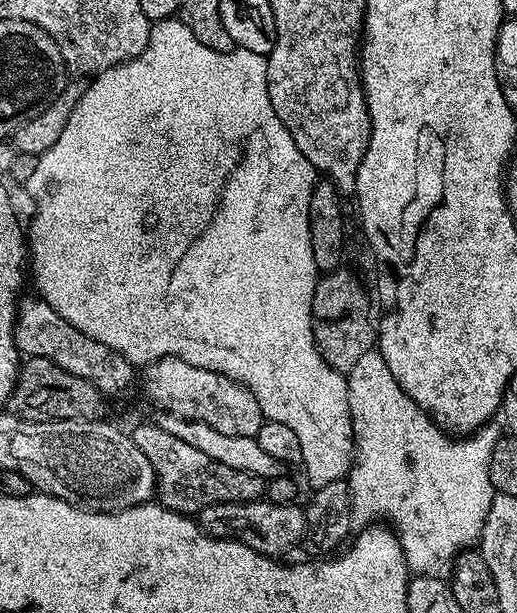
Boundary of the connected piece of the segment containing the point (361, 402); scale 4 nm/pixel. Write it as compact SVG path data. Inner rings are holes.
M171 17L159 19L151 26L148 45L138 56L107 71L99 71L89 80L90 87L88 83L78 98L78 104L68 117L68 125L64 125L64 133L60 133L52 149L38 156L36 170L24 185L24 191L34 202L34 220L30 227L28 223L28 267L34 270L37 294L48 301L48 305L52 305L52 309L68 321L68 325L76 325L80 333L88 333L88 337L100 341L100 345L116 349L116 353L125 356L129 363L145 365L164 357L180 357L180 361L188 361L188 365L236 377L240 386L247 387L252 397L256 397L263 420L280 421L280 425L288 425L288 429L300 437L301 464L306 467L306 479L311 488L332 485L332 481L348 476L354 527L361 529L375 521L389 521L406 554L407 568L414 575L445 576L453 568L455 559L463 551L473 548L482 534L482 526L496 494L488 465L492 449L500 437L500 427L498 431L497 422L491 421L473 432L472 438L451 437L427 411L416 405L412 397L408 397L408 393L404 393L404 389L400 389L396 377L392 377L392 369L388 369L384 357L376 349L364 353L364 357L360 357L349 371L350 391L346 388L347 376L324 361L314 341L312 297L320 272L312 257L312 233L308 221L316 172L308 157L300 153L296 141L292 141L292 133L284 129L280 117L276 117L272 109L266 61L267 56L251 51L208 49L208 45L200 45L200 41L192 37L192 29L188 29L181 18Z

